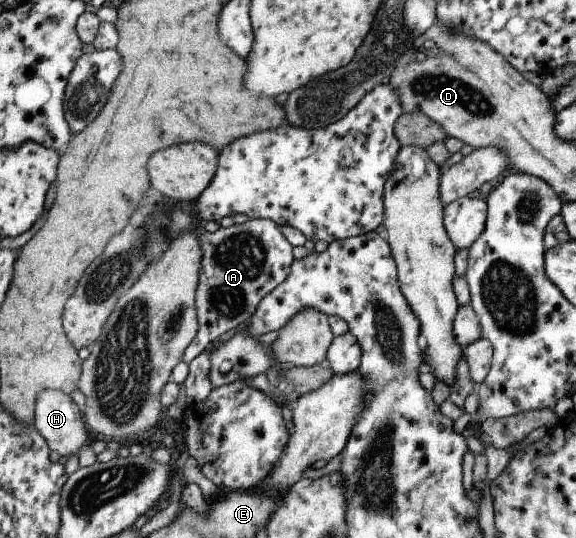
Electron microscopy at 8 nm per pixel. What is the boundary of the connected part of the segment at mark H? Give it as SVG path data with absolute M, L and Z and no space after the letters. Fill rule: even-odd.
M43 389L37 393L34 405L33 427L47 443L50 451L55 451L61 457L77 454L87 443L87 430L82 420L82 412L63 391Z

